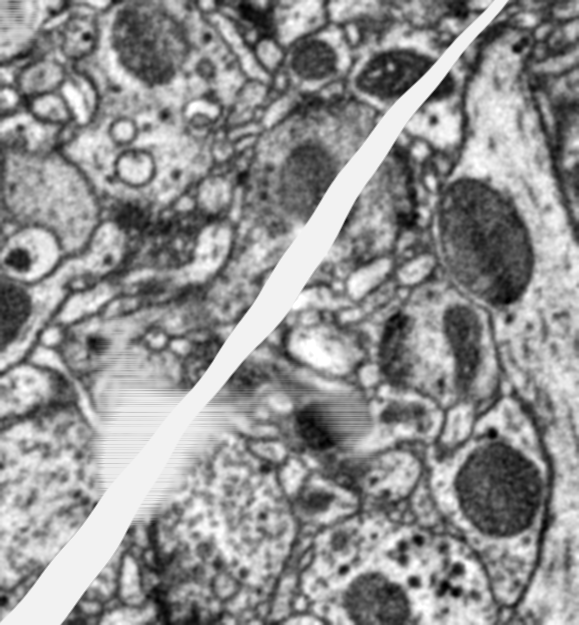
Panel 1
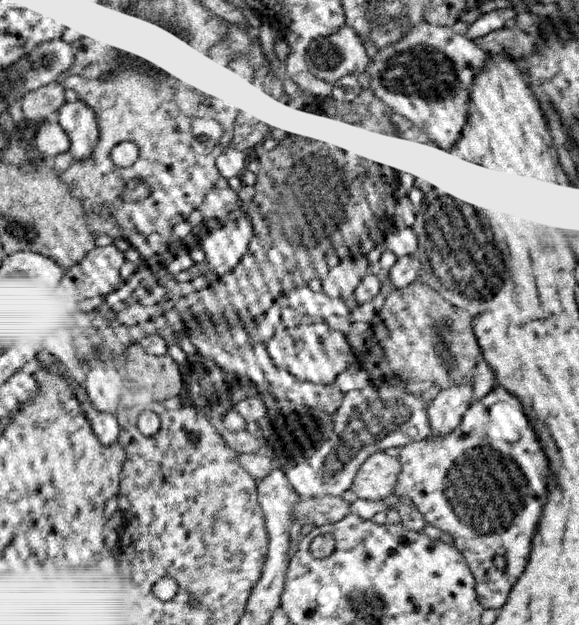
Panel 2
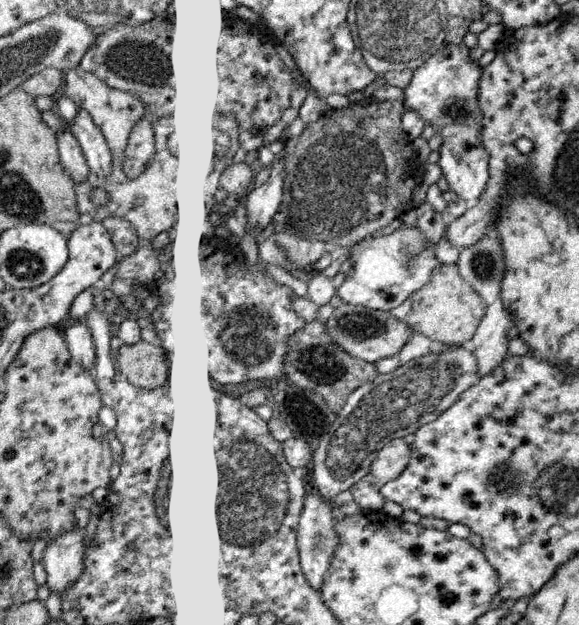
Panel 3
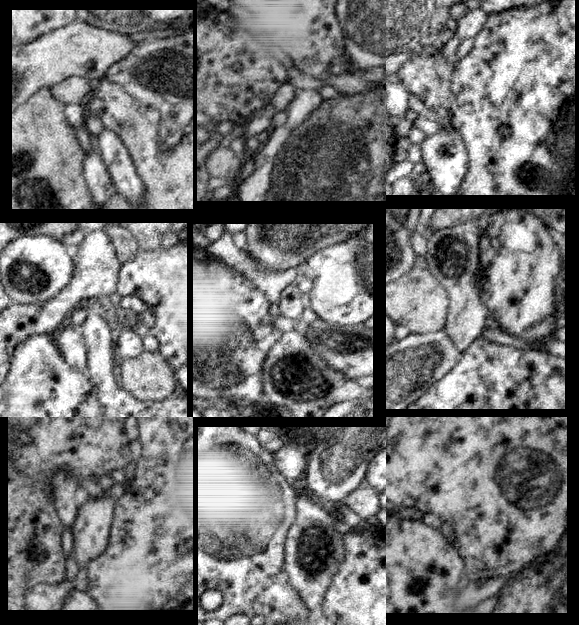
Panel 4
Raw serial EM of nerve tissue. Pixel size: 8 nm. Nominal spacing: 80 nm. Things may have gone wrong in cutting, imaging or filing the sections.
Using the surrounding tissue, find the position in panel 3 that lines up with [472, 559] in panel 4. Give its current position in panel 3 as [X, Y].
[506, 571]

